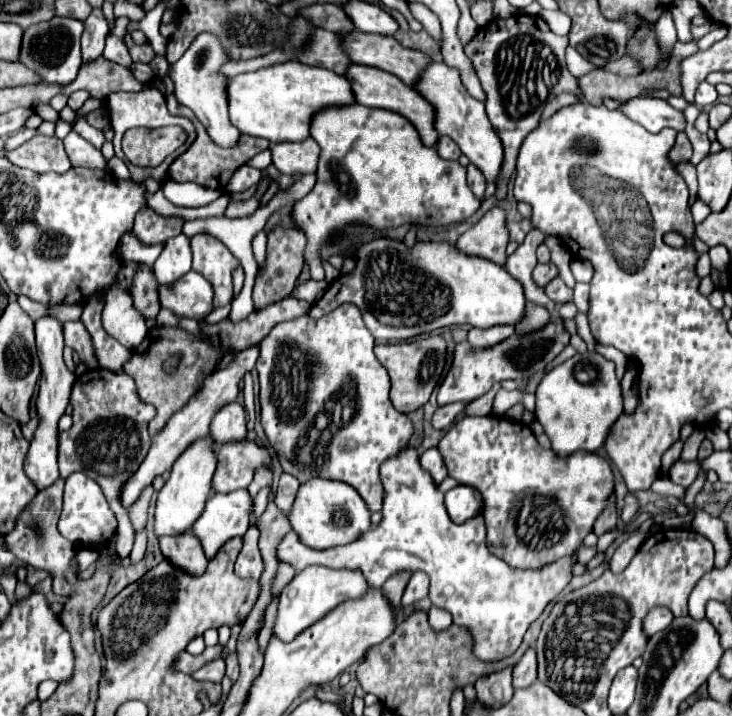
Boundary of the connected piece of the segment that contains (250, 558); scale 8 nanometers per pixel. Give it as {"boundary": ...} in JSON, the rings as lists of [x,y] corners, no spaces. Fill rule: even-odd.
{"boundary":[[[248,529],[244,535],[244,547],[236,559],[236,575],[244,579],[260,579],[264,573],[264,563],[258,549],[258,529]]]}

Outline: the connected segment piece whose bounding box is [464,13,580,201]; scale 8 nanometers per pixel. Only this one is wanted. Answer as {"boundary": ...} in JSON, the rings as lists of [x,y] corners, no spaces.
{"boundary":[[[518,13],[508,19],[496,17],[464,47],[486,93],[486,113],[490,123],[504,145],[504,163],[496,179],[498,201],[506,197],[506,187],[510,175],[514,173],[520,141],[540,123],[544,105],[562,91],[580,93],[576,77],[566,67],[566,45],[568,37],[552,33],[542,17]]]}

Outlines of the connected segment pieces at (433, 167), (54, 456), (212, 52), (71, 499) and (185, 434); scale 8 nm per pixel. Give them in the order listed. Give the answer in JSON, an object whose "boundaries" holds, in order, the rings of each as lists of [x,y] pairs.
{"boundaries":[[[[358,103],[352,105],[334,105],[320,109],[310,121],[310,137],[322,145],[322,155],[318,161],[318,183],[304,199],[294,207],[294,221],[304,229],[308,237],[306,245],[306,263],[310,265],[312,279],[325,279],[321,260],[321,250],[332,241],[336,229],[350,223],[364,223],[376,229],[398,227],[398,225],[434,225],[444,227],[450,223],[460,223],[472,217],[480,209],[480,199],[476,199],[466,183],[466,169],[458,161],[442,159],[434,147],[426,147],[416,129],[406,117],[386,111],[364,107]]],[[[42,317],[36,321],[36,347],[38,347],[38,359],[42,363],[42,377],[40,377],[40,387],[36,397],[38,427],[24,459],[24,473],[34,483],[34,487],[42,491],[58,479],[58,421],[68,407],[70,389],[72,389],[72,383],[76,381],[76,375],[66,367],[62,359],[64,337],[62,337],[60,321],[56,321],[54,317]]],[[[204,33],[200,35],[200,39],[196,39],[192,43],[192,49],[188,49],[188,53],[184,53],[184,57],[172,65],[172,69],[168,71],[168,75],[172,75],[174,85],[176,85],[176,99],[180,105],[190,107],[196,117],[200,119],[200,123],[204,123],[206,133],[210,135],[212,141],[216,141],[216,145],[220,147],[236,147],[240,143],[242,133],[230,123],[228,119],[228,105],[226,105],[226,93],[224,93],[224,75],[218,75],[220,65],[228,63],[228,55],[224,53],[224,49],[220,47],[220,43]]],[[[72,473],[68,477],[66,489],[64,489],[64,507],[60,513],[60,521],[58,521],[58,531],[72,543],[78,543],[80,547],[88,547],[88,549],[100,549],[100,545],[104,545],[104,541],[108,541],[108,537],[112,537],[116,533],[116,517],[100,489],[100,485],[86,477],[84,473]]],[[[252,345],[240,353],[236,353],[236,357],[224,367],[224,369],[216,369],[210,377],[206,377],[204,385],[200,387],[200,391],[190,397],[190,401],[184,405],[184,409],[180,409],[178,413],[174,413],[168,423],[152,437],[152,445],[144,457],[144,461],[140,463],[140,467],[136,469],[136,473],[122,485],[122,491],[120,491],[120,505],[128,511],[130,505],[134,505],[138,499],[140,499],[140,493],[144,487],[152,485],[152,481],[162,475],[164,471],[170,471],[174,461],[198,439],[206,437],[208,435],[208,425],[212,421],[212,417],[216,415],[216,409],[220,409],[220,405],[226,405],[228,401],[234,401],[238,397],[238,383],[242,381],[242,377],[254,369],[256,365],[256,359],[258,359],[258,353],[260,353],[260,347],[258,345]]]]}

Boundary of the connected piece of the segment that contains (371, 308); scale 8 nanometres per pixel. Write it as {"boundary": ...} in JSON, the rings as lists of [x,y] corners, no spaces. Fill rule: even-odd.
{"boundary":[[[378,237],[378,239],[372,239],[368,243],[362,243],[354,249],[352,253],[356,257],[356,267],[352,273],[344,275],[344,277],[338,277],[330,289],[324,293],[324,297],[310,309],[310,315],[316,317],[318,313],[326,315],[330,311],[334,311],[338,305],[342,303],[354,303],[358,305],[358,309],[362,311],[362,319],[366,323],[366,327],[370,329],[370,333],[374,335],[376,341],[404,341],[404,339],[410,339],[410,337],[416,337],[416,335],[422,335],[422,333],[430,333],[430,331],[436,331],[436,329],[442,329],[442,327],[450,327],[450,325],[472,325],[472,327],[492,327],[492,325],[514,325],[520,321],[520,317],[524,315],[524,305],[526,305],[526,297],[524,297],[524,291],[522,291],[522,285],[520,281],[516,281],[504,267],[500,265],[492,265],[492,261],[488,259],[480,259],[476,255],[466,255],[462,253],[460,249],[456,249],[454,245],[448,245],[448,243],[432,243],[432,241],[416,241],[412,247],[406,247],[404,243],[400,241],[390,241],[386,237]]]}

